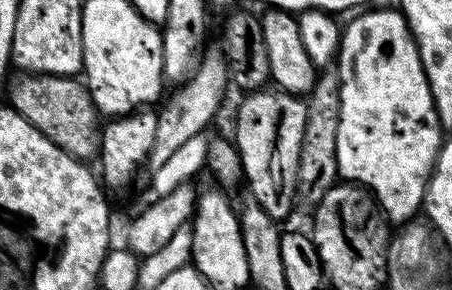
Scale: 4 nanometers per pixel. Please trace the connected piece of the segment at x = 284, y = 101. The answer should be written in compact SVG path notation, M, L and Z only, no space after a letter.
M262 88L256 92L250 93L249 98L241 107L237 110L237 138L235 137L235 145L238 153L241 154L242 168L244 170L244 181L248 184L251 193L252 201L258 202L263 209L268 212L270 216L275 220L281 220L281 217L289 210L289 205L292 204L293 198L293 186L295 190L295 183L297 182L297 169L299 168L299 156L301 155L301 141L305 135L305 125L307 124L307 112L309 111L308 105L296 94L286 94L284 90L280 88Z

